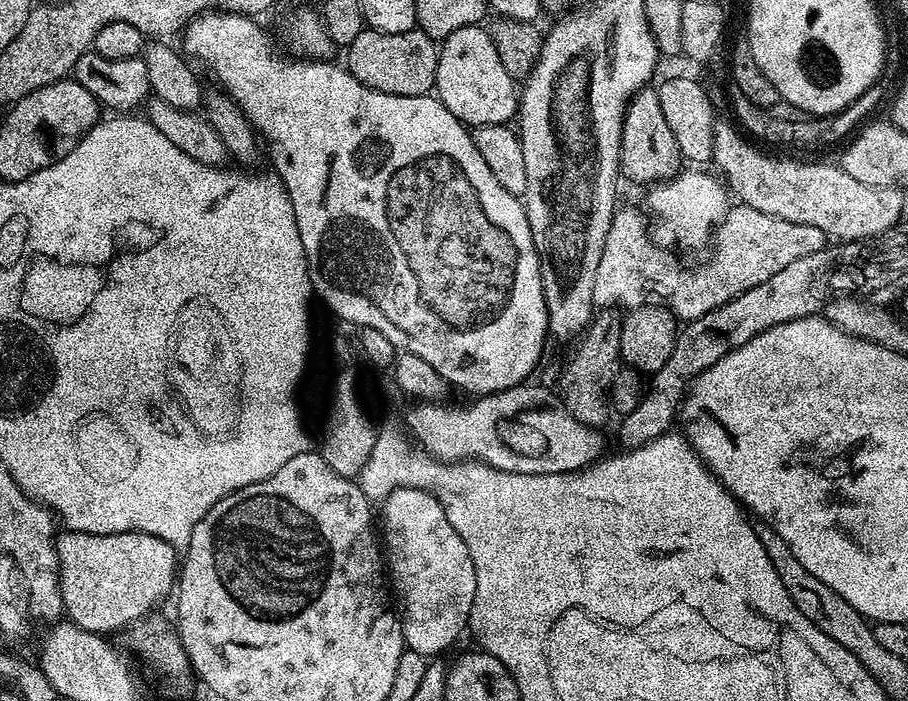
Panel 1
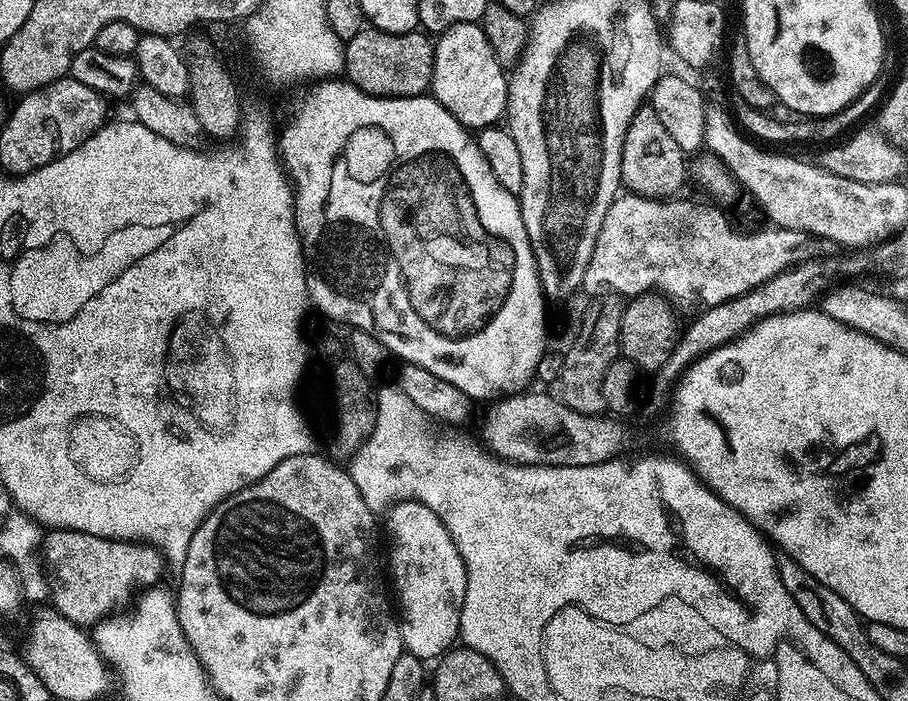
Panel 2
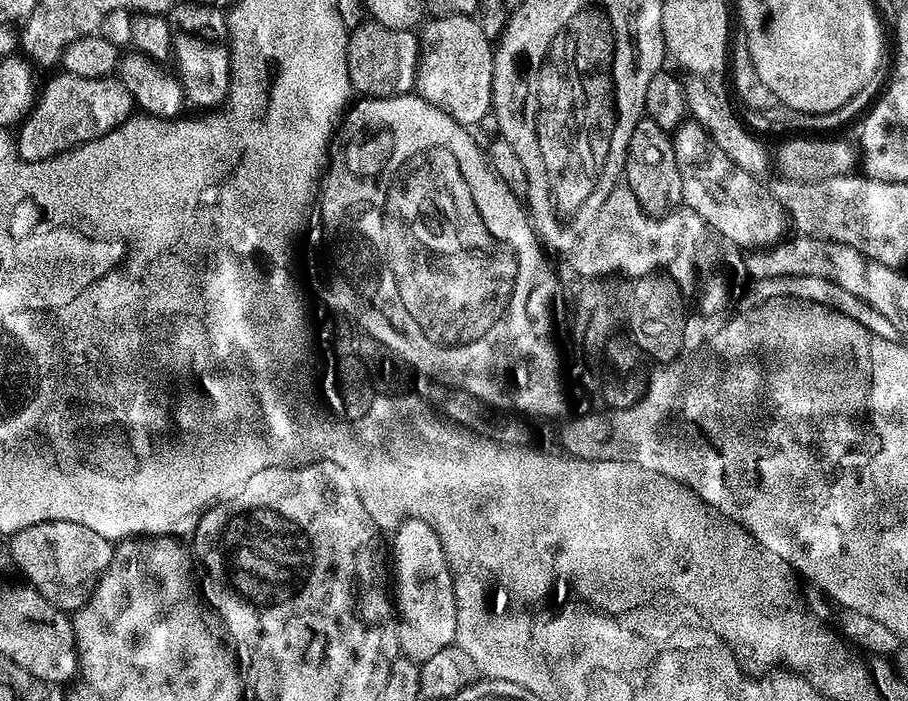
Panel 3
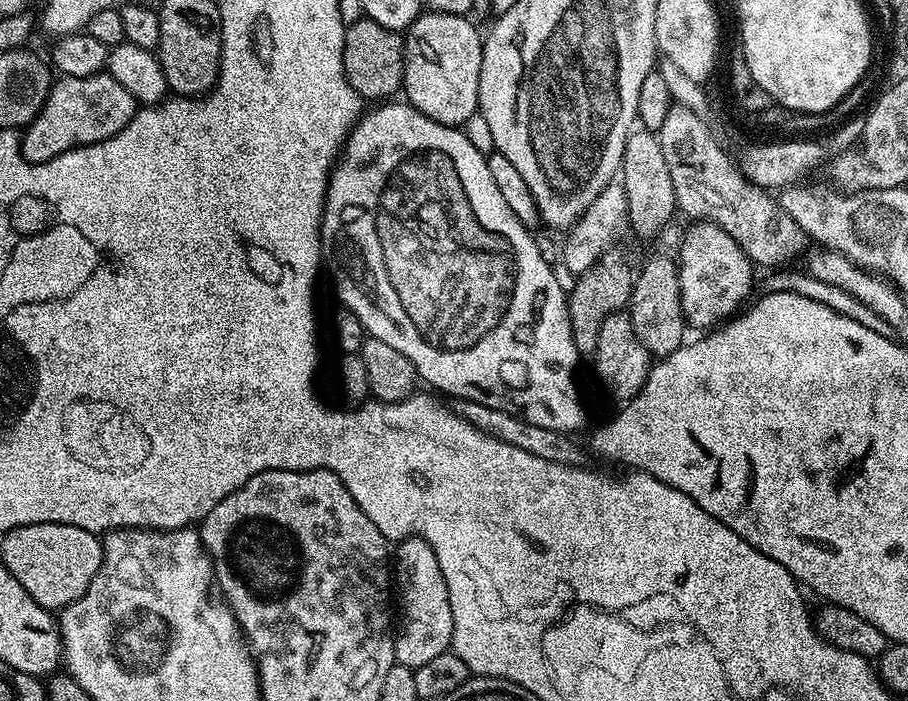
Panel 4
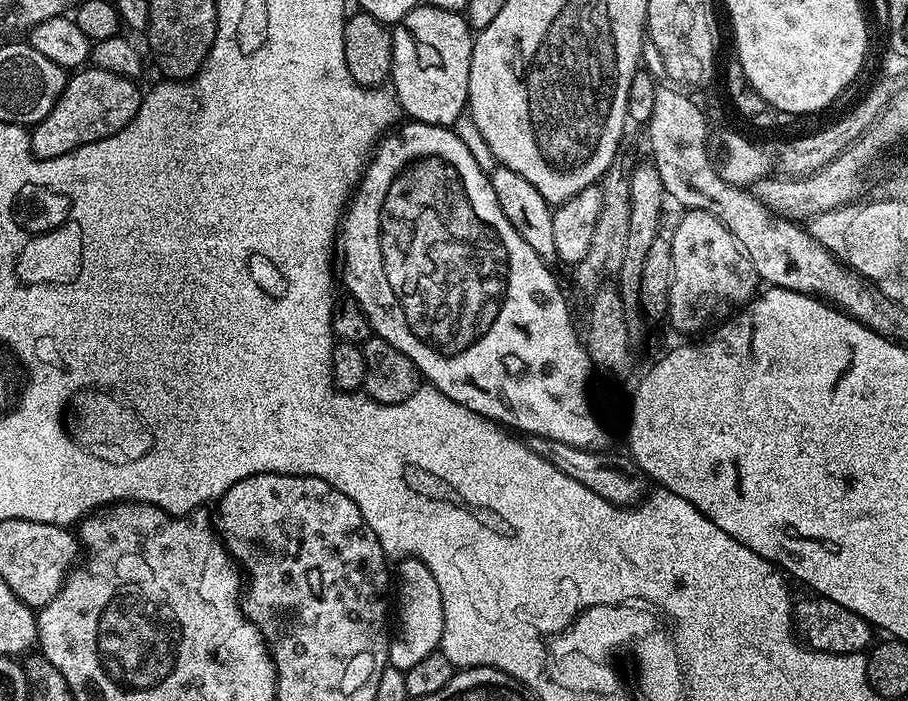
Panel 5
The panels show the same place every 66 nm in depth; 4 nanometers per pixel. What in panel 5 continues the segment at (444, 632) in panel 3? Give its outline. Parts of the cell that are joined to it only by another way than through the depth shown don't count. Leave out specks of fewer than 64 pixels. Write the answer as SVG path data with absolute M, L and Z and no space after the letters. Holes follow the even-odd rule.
M404 558L400 564L400 629L395 629L388 645L388 662L399 672L408 672L410 666L422 662L426 654L437 651L442 638L444 625L444 607L442 606L442 590L438 590L438 582L434 574L417 558Z

